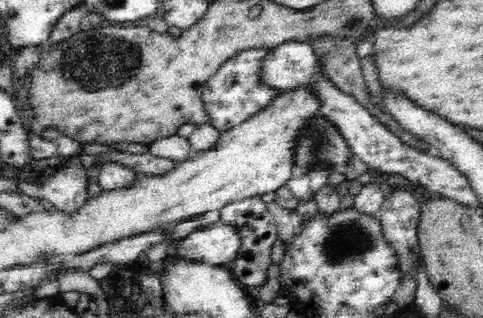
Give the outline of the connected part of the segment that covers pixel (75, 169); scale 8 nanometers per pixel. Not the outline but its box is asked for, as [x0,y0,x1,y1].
[16,154,88,210]

